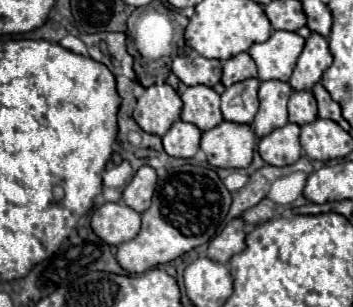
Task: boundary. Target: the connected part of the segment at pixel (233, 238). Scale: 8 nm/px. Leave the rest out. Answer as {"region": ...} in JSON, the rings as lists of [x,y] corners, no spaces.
{"region":[[[241,217],[231,219],[227,223],[227,227],[209,243],[207,255],[213,261],[227,263],[233,255],[237,255],[245,249],[245,229],[247,229],[247,223],[243,223]]]}

